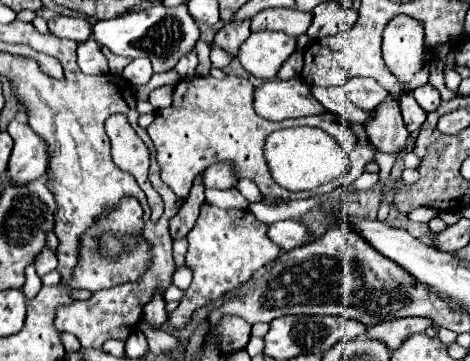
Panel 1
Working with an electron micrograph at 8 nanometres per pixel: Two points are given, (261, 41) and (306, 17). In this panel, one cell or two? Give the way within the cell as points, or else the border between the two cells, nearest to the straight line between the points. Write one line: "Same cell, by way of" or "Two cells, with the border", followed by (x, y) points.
Two cells, with the border (251, 33), (256, 33), (264, 30), (273, 30), (283, 32), (284, 34), (288, 34), (288, 36), (297, 37)

